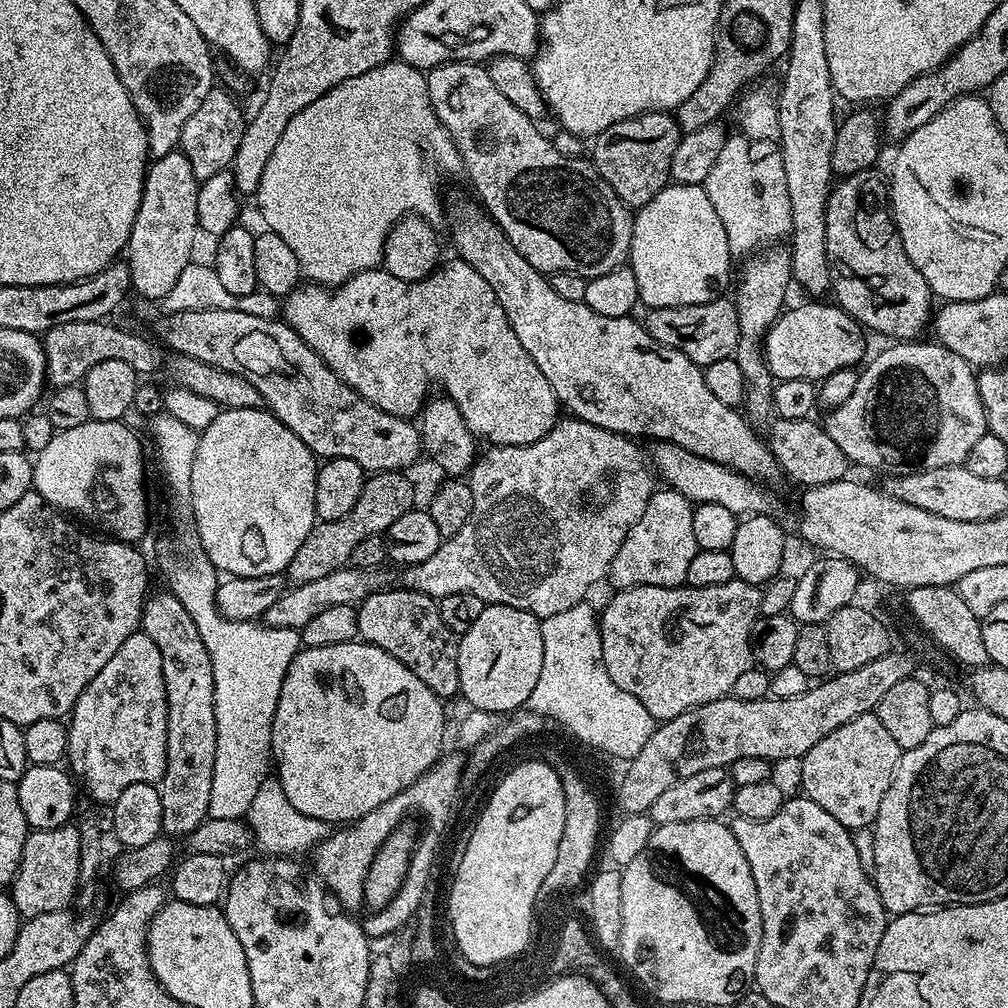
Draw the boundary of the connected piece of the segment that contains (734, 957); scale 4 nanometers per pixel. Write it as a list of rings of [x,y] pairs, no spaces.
[[[719,819],[691,820],[690,822],[674,822],[659,825],[653,831],[650,842],[646,842],[646,850],[634,858],[634,862],[622,868],[622,930],[618,953],[620,960],[629,968],[631,975],[642,976],[647,980],[643,989],[656,1000],[664,1004],[724,1004],[731,1006],[735,1000],[749,991],[756,978],[758,950],[762,942],[762,906],[758,906],[758,886],[754,886],[754,874],[750,874],[750,862],[746,862],[746,854],[742,854],[742,846],[738,846],[738,838],[734,838],[731,827]]]

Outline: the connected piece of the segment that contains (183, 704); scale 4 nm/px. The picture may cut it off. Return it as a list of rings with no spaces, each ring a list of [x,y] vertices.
[[[155,592],[144,601],[140,628],[153,640],[154,646],[158,646],[158,654],[162,654],[162,682],[166,686],[166,770],[158,781],[162,798],[163,835],[187,838],[209,817],[210,786],[214,782],[214,754],[218,742],[218,722],[214,714],[214,666],[202,642],[202,634],[198,634],[198,626],[194,618],[190,618],[186,606],[182,606],[172,592]]]

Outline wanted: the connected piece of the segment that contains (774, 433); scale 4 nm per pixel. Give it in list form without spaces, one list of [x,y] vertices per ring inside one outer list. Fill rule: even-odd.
[[[776,418],[771,421],[768,434],[766,433],[766,443],[772,449],[772,456],[780,465],[783,475],[789,476],[796,484],[804,484],[805,489],[814,486],[822,486],[826,482],[843,480],[849,475],[850,462],[846,454],[842,454],[842,449],[838,447],[838,442],[830,438],[830,434],[824,429],[823,423],[809,418],[786,418],[785,420]]]

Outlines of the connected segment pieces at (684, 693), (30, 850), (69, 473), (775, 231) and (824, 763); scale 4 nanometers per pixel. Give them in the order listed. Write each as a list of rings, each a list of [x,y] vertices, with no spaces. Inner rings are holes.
[[[734,579],[730,582],[722,582],[722,586],[702,586],[690,588],[663,588],[662,586],[638,586],[637,588],[621,588],[616,590],[610,602],[599,613],[599,628],[602,644],[602,658],[605,660],[606,670],[614,680],[615,685],[620,686],[629,694],[641,700],[642,705],[650,712],[656,722],[663,722],[670,718],[678,718],[678,714],[686,714],[686,710],[694,710],[694,706],[702,706],[706,702],[720,700],[723,696],[731,693],[736,679],[747,668],[753,667],[754,657],[752,654],[752,637],[756,627],[756,621],[760,616],[760,593],[757,585],[745,580]]]
[[[71,823],[57,828],[37,828],[29,831],[22,846],[22,858],[16,871],[16,877],[10,885],[10,895],[21,917],[49,916],[52,912],[63,912],[75,901],[80,887],[78,870],[80,869],[80,829]]]
[[[90,419],[82,426],[74,426],[74,430],[57,432],[46,450],[35,453],[32,488],[51,508],[81,516],[92,524],[104,523],[115,539],[136,544],[148,532],[148,492],[144,489],[144,448],[126,425],[118,420]]]
[[[748,90],[739,97],[738,109],[740,108],[740,113],[736,116],[736,128],[740,132],[736,132],[727,137],[722,146],[722,154],[718,154],[718,158],[714,162],[714,166],[710,170],[706,181],[706,187],[708,190],[708,197],[710,202],[714,202],[714,210],[718,210],[718,218],[722,218],[722,226],[726,226],[726,238],[728,239],[728,245],[732,251],[733,257],[740,258],[740,256],[747,257],[749,254],[755,253],[757,250],[763,249],[765,246],[775,245],[776,240],[780,240],[789,235],[792,230],[792,219],[790,218],[790,198],[788,197],[788,191],[786,190],[786,170],[780,165],[780,146],[779,143],[772,142],[768,144],[768,120],[770,124],[770,108],[764,105],[764,96],[760,92],[752,92],[753,90]]]
[[[874,714],[854,718],[846,726],[838,726],[838,730],[826,734],[799,761],[803,795],[818,802],[822,810],[838,818],[849,830],[869,827],[875,824],[878,806],[882,806],[882,798],[890,790],[901,751]]]

